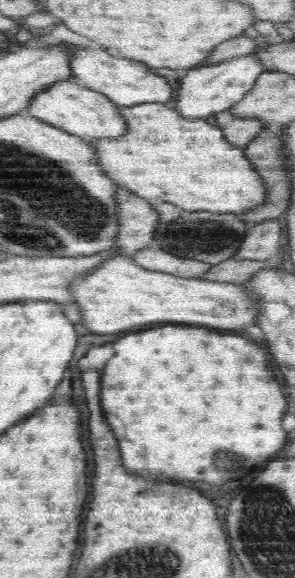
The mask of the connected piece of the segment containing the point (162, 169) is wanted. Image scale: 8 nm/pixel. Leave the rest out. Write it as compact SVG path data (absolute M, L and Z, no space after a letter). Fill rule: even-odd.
M148 102L130 107L120 107L120 115L128 122L130 132L124 137L91 140L96 157L102 160L102 170L116 186L131 190L145 199L172 203L189 211L208 211L218 214L240 213L256 209L267 198L267 186L255 166L244 156L240 146L234 146L224 137L218 124L208 123L205 118L184 117L176 109L163 103Z

